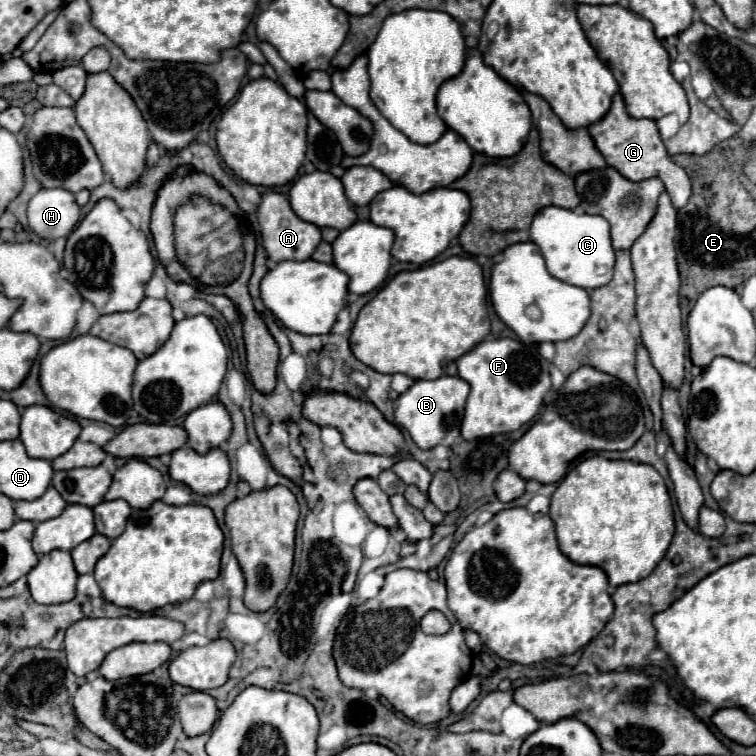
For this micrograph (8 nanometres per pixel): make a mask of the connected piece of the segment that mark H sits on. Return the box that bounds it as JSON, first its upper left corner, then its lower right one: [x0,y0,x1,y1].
[28,189,80,239]

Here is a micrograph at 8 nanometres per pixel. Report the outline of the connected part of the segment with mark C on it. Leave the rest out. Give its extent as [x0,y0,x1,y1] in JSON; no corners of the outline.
[530,207,614,289]

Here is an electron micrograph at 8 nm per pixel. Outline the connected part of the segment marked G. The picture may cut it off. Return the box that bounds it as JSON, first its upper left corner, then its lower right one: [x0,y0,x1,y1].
[588,93,692,209]

